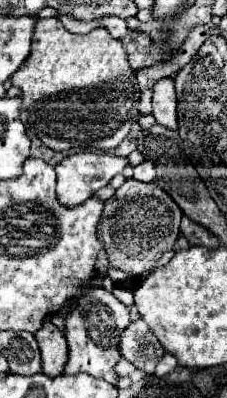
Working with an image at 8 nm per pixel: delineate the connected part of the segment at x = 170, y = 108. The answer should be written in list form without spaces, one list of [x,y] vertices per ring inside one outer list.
[[[162,78],[156,82],[154,86],[154,118],[158,124],[170,128],[170,130],[178,130],[178,122],[176,122],[176,92],[174,92],[174,82],[172,78]]]

